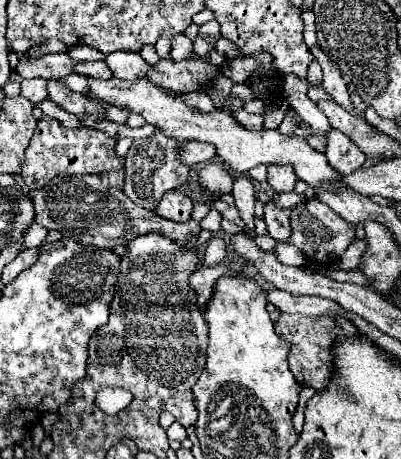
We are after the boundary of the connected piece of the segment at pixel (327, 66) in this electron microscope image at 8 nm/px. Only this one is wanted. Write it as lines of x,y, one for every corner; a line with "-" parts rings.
312,47
310,51
312,51
314,59
316,59
316,61
320,63
320,67
322,67
322,73
324,73
324,77
322,77
322,87
326,89
326,93
328,93
340,107
348,109
348,113
352,113
352,115
358,117
358,119
364,119
364,113
362,113
362,111
356,111
354,105
352,105
352,101
350,101
350,93
348,93
348,87
346,87
346,83
344,83
344,79
342,79
342,75
340,75
340,69
322,53
320,47

